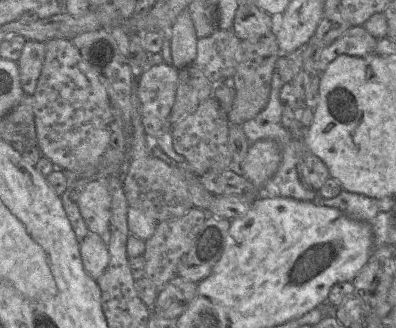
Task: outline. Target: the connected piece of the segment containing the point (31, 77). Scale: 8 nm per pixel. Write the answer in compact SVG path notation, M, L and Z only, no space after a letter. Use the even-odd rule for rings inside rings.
M26 41L20 58L16 61L22 90L33 95L41 75L45 59L45 43Z

